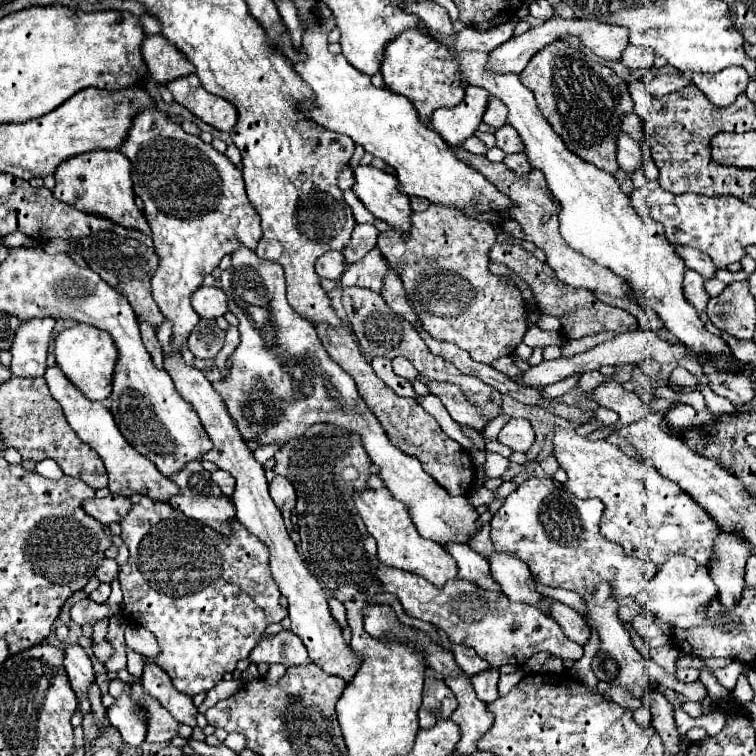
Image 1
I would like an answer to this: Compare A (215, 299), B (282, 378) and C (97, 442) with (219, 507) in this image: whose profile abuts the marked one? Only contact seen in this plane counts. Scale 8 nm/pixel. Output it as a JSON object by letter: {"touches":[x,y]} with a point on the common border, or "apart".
{"A":"apart","B":"apart","C":{"touches":[176,485]}}

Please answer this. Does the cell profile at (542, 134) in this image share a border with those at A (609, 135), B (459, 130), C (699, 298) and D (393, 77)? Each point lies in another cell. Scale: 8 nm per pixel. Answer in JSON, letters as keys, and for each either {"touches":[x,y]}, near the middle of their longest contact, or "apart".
{"A":{"touches":[559,135]},"B":{"touches":[483,88]},"C":{"touches":[685,295]},"D":{"touches":[455,61]}}

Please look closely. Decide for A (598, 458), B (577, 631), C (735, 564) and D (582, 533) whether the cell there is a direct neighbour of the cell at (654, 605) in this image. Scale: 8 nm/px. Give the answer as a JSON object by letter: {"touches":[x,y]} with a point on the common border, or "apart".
{"A":{"touches":[682,555]},"B":"apart","C":{"touches":[711,579]},"D":{"touches":[652,578]}}

